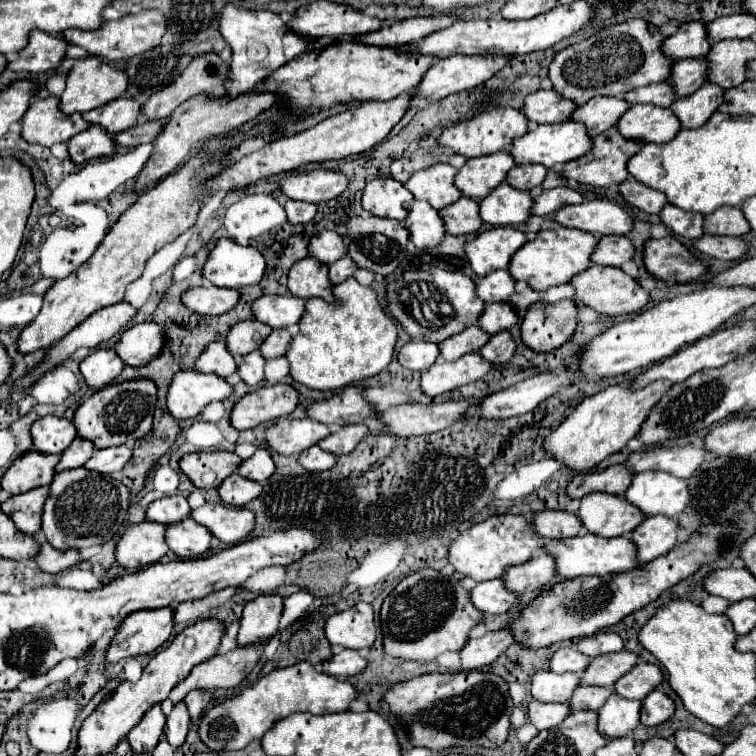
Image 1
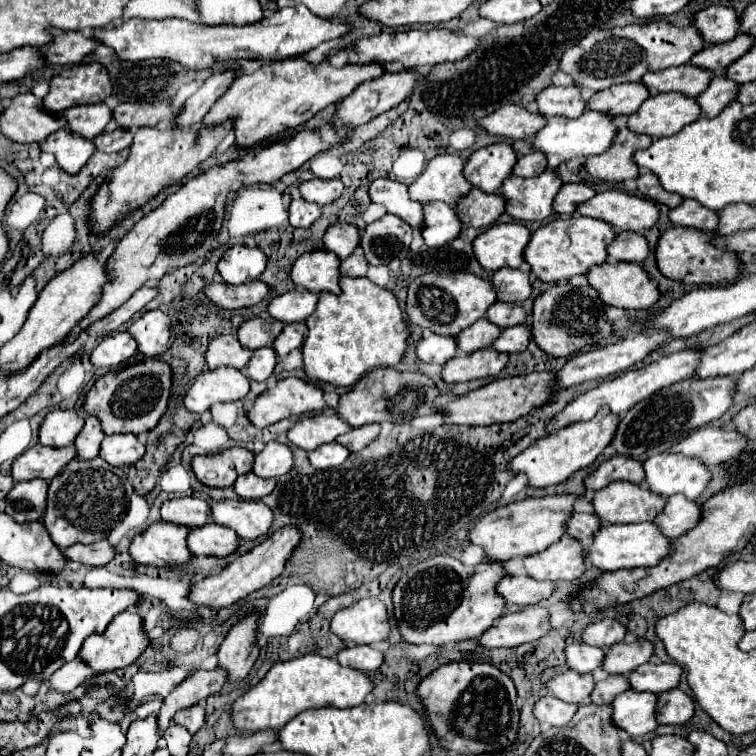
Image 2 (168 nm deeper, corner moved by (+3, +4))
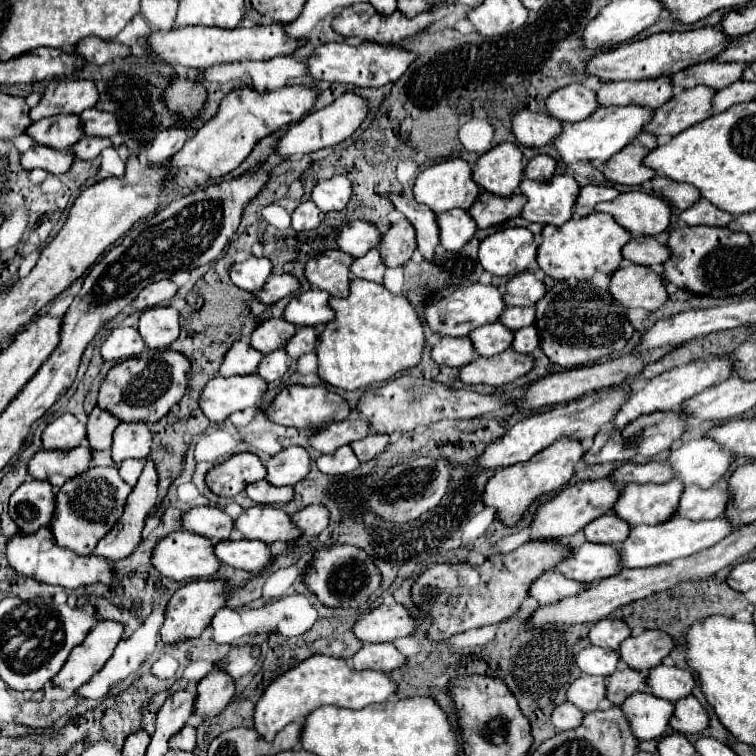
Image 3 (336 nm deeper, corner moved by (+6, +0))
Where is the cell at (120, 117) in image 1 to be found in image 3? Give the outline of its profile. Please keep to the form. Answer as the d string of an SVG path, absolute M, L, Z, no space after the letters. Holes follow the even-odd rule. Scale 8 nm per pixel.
M50 116L38 122L32 122L28 126L28 132L24 132L26 136L30 136L36 144L54 148L58 152L66 152L68 148L72 148L72 144L76 140L82 138L82 122L78 116Z

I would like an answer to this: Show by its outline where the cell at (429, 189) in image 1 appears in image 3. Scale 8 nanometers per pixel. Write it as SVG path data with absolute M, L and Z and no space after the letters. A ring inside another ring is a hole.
M450 158L450 160L444 160L440 164L426 168L424 172L420 172L414 184L416 202L426 204L436 214L452 210L452 208L468 210L478 198L478 192L480 192L480 186L472 180L472 166L462 158Z

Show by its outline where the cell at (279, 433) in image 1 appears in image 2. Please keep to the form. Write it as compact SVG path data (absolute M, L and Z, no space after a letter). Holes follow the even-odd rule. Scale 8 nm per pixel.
M323 412L323 414L299 418L287 430L287 438L293 446L309 452L321 444L333 442L337 436L341 436L347 430L351 430L351 426L343 420L339 420L339 416L335 412Z

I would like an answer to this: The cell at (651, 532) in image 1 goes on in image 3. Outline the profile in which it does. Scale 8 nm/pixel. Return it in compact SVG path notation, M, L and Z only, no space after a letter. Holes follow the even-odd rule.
M712 486L708 490L704 488L686 488L680 498L680 508L676 510L676 516L690 518L690 520L712 520L718 518L728 506L728 488Z

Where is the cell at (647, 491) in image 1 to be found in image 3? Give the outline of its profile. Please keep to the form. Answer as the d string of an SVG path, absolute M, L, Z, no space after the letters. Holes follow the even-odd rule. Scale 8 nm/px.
M698 438L674 450L666 462L674 468L676 478L686 486L698 484L702 488L710 488L712 484L722 480L732 460L732 452L724 450L714 440Z

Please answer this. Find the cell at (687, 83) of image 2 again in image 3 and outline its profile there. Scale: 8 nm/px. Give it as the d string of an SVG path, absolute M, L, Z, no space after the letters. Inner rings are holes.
M704 62L704 64L690 66L688 70L676 72L672 76L672 82L674 82L676 90L688 90L688 88L694 88L700 84L710 86L714 90L722 90L722 88L738 82L748 66L750 64L744 64L744 62L724 62L724 64Z

